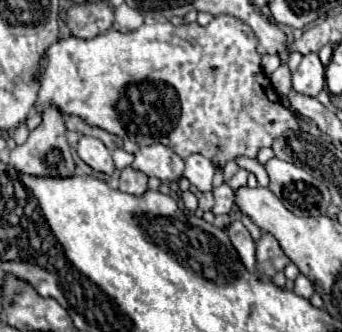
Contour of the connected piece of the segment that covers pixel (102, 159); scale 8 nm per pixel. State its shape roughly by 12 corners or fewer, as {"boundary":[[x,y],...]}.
{"boundary":[[91,136],[77,142],[79,158],[107,176],[115,166],[105,144]]}

